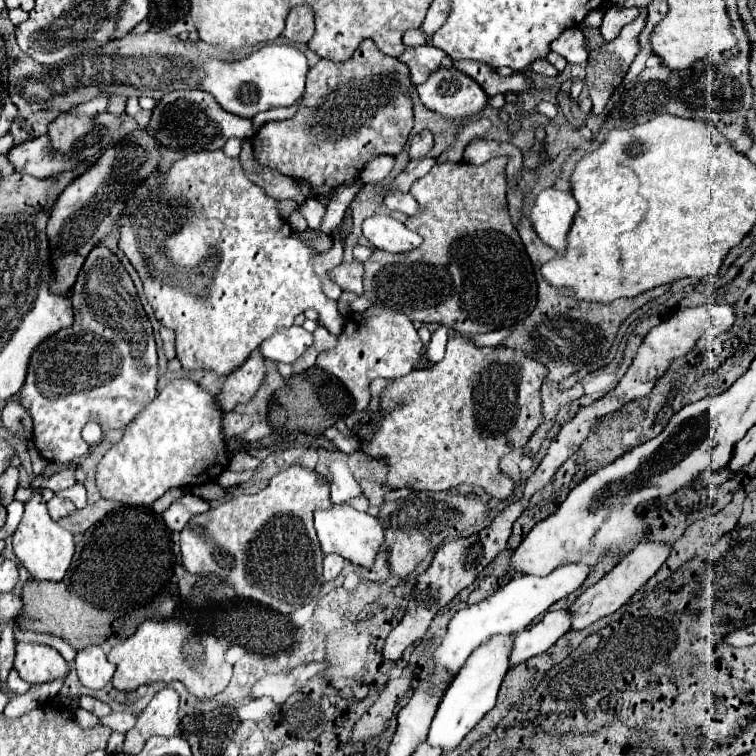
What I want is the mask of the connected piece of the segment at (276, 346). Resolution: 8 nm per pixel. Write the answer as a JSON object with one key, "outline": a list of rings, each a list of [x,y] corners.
{"outline":[[[303,326],[279,328],[273,336],[261,342],[259,350],[263,358],[269,358],[273,362],[293,364],[307,350],[311,340],[313,340],[313,334],[309,334]]]}

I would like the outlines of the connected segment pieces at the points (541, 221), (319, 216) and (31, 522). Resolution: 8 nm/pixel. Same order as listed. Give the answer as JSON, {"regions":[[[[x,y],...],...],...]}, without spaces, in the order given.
{"regions":[[[[545,188],[537,194],[529,220],[537,236],[557,252],[565,248],[565,236],[571,228],[573,216],[577,212],[577,202],[569,192],[561,192],[557,188]]],[[[311,198],[311,200],[305,200],[299,208],[303,208],[303,214],[307,216],[309,228],[319,228],[319,224],[323,222],[323,216],[325,216],[323,204],[319,204],[315,198]]],[[[37,492],[27,504],[25,504],[25,514],[19,522],[19,528],[13,534],[13,552],[21,560],[21,564],[27,568],[33,580],[63,580],[73,552],[75,552],[75,542],[73,534],[63,528],[59,522],[51,520],[45,500],[41,498],[41,492]]]]}

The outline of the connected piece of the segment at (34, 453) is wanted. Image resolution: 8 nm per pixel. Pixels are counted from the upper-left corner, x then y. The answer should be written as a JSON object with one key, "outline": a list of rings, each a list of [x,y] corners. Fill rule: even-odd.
{"outline":[[[29,436],[29,454],[31,454],[31,462],[33,462],[33,472],[39,476],[39,474],[43,472],[45,464],[47,464],[47,460],[39,454],[39,450],[35,448],[35,444],[33,444],[33,438],[31,438],[31,436]]]}

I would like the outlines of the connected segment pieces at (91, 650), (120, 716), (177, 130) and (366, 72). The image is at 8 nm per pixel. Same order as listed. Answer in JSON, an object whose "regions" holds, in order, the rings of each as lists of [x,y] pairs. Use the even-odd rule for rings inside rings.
{"regions":[[[[87,646],[79,650],[75,658],[75,666],[81,684],[91,690],[105,688],[115,672],[115,666],[107,660],[101,646]]],[[[111,712],[111,714],[101,718],[101,724],[109,726],[111,730],[125,734],[127,730],[131,730],[135,726],[135,716],[129,714],[129,712]]],[[[175,90],[175,92],[165,94],[157,102],[157,106],[153,108],[151,120],[149,120],[149,124],[147,124],[145,130],[163,148],[173,150],[173,152],[185,152],[185,154],[187,152],[199,152],[199,150],[217,150],[217,148],[223,148],[229,138],[251,138],[253,136],[251,120],[243,120],[243,118],[237,118],[237,116],[231,116],[229,112],[225,112],[223,108],[219,108],[219,104],[215,102],[215,98],[211,94],[207,94],[203,90]]],[[[365,40],[365,50],[359,46],[355,54],[345,62],[329,62],[327,68],[311,68],[307,74],[307,88],[303,106],[289,120],[269,122],[253,136],[255,160],[261,166],[279,170],[291,178],[303,178],[313,186],[317,194],[327,188],[339,188],[339,184],[351,184],[359,176],[361,168],[377,154],[397,156],[413,128],[413,106],[411,106],[411,78],[409,68],[393,56],[379,52],[379,48]]]]}

